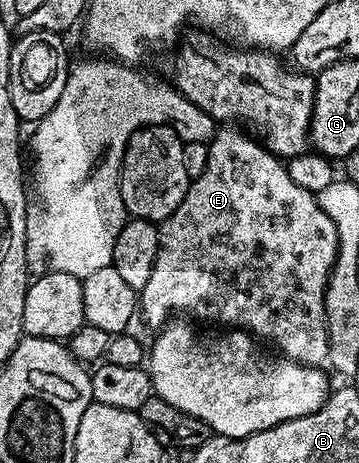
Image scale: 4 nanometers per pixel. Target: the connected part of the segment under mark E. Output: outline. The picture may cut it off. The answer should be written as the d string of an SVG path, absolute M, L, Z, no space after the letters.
M224 126L217 131L208 144L206 170L189 183L178 210L159 225L158 258L146 286L139 289L139 315L144 315L152 330L163 328L177 314L193 321L224 324L220 326L247 332L265 345L273 344L268 346L287 360L323 365L328 360L328 315L324 300L339 254L336 224L322 210L317 193L302 190L290 178L288 165L281 157L247 131L239 130L244 131L236 126Z

